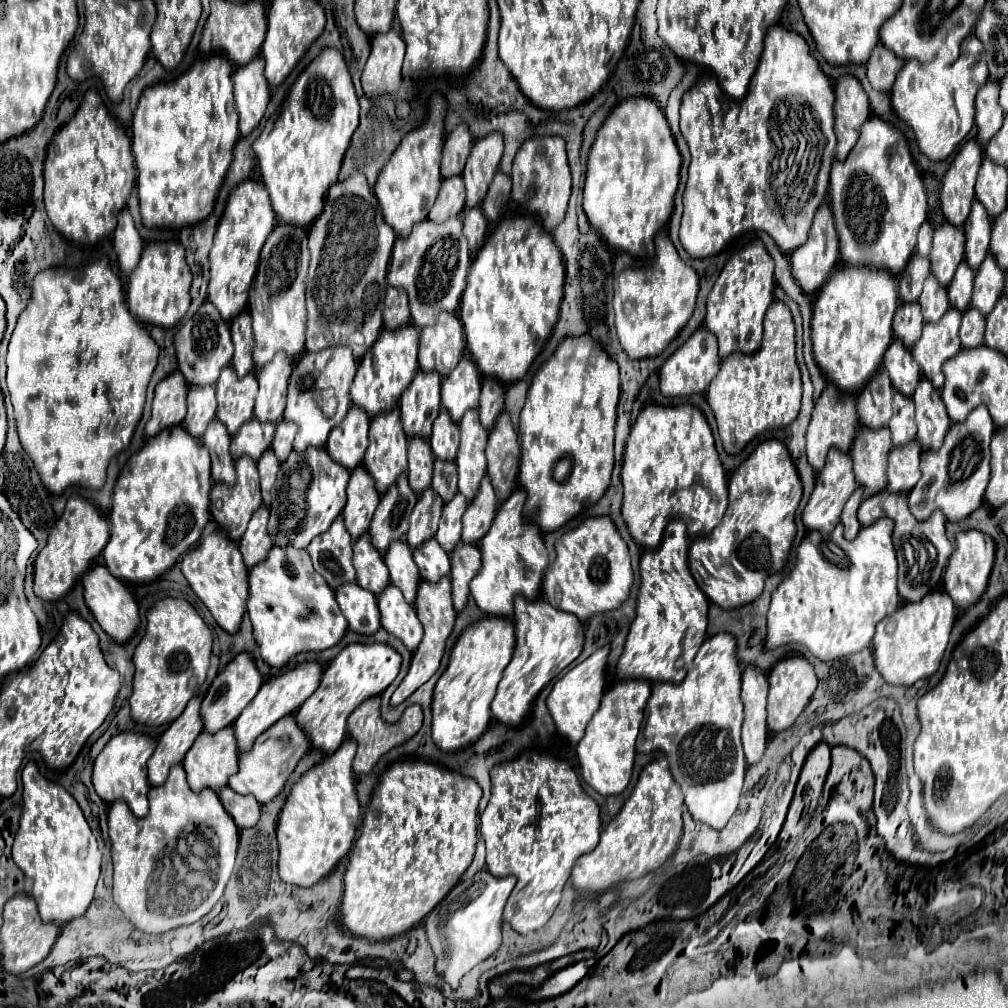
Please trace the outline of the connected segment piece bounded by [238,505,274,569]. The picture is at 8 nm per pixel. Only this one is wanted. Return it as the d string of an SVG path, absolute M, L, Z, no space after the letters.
M262 505L258 507L252 517L250 517L250 523L248 523L248 529L244 533L244 537L240 539L240 553L244 555L244 563L246 567L254 567L256 563L260 563L268 551L272 549L272 539L268 537L268 531L266 531L266 523L268 523L268 507Z

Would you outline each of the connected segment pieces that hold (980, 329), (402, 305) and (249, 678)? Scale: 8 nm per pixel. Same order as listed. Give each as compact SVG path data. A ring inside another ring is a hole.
M970 307L962 315L962 327L960 327L960 341L964 349L972 349L976 345L982 345L984 339L984 315Z
M388 287L382 315L384 315L384 329L396 329L408 323L410 311L408 311L408 297L404 289Z
M238 653L212 681L212 685L208 687L208 693L202 701L202 719L204 719L204 731L208 733L216 733L220 729L224 729L226 725L232 725L238 715L242 713L242 709L254 699L254 695L258 693L262 685L262 675L252 659L250 653Z

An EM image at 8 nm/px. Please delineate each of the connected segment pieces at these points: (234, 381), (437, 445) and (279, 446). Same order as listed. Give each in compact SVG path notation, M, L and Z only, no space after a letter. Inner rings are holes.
M228 365L222 369L220 379L216 383L216 393L218 393L216 419L220 419L226 425L230 437L236 435L236 431L248 419L252 419L256 391L258 391L258 383L254 373L248 373L240 379L234 367Z
M442 409L440 415L438 415L436 421L434 421L432 435L430 435L430 439L428 439L434 455L436 455L438 459L452 461L452 459L456 457L456 451L458 451L458 441L460 441L458 425L452 423L448 411Z
M280 421L276 425L276 435L274 435L274 441L272 441L272 451L276 453L278 461L288 459L288 455L292 451L292 441L294 441L296 429L298 427L292 421Z

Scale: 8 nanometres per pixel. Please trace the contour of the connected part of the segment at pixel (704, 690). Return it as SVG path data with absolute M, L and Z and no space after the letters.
M718 633L702 643L694 657L692 671L682 683L656 683L652 687L652 699L646 707L646 725L636 741L636 749L640 753L654 749L664 751L690 815L714 829L722 829L738 807L748 767L740 743L740 727L742 699L736 641L728 633Z

